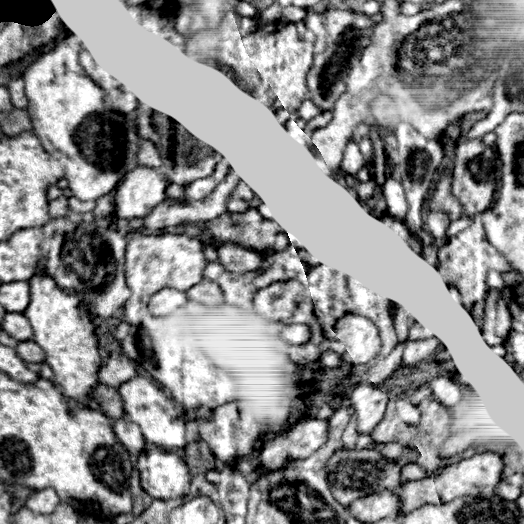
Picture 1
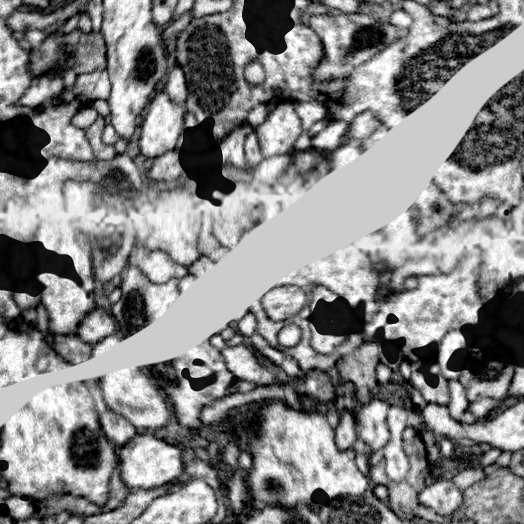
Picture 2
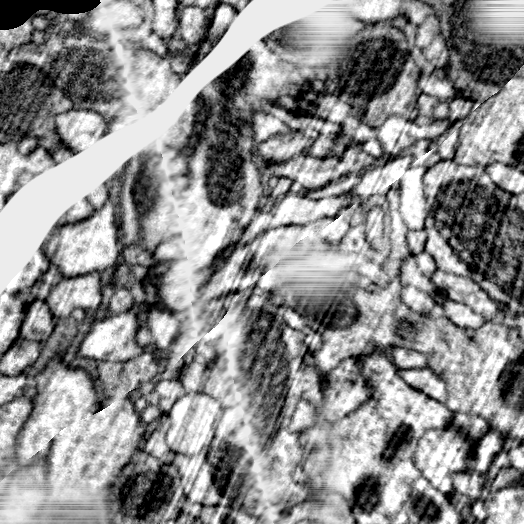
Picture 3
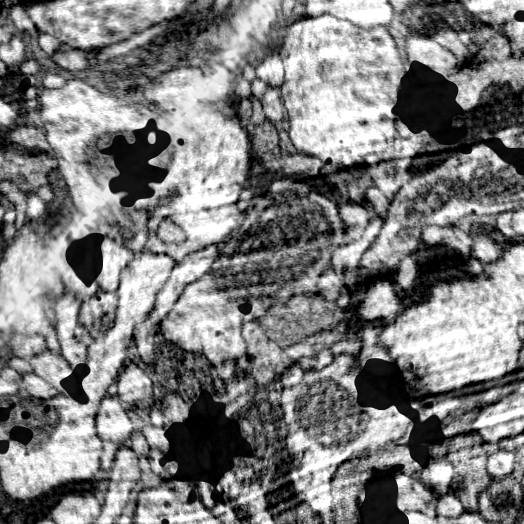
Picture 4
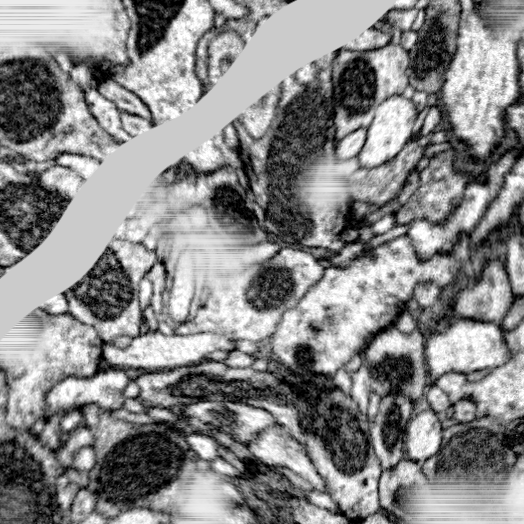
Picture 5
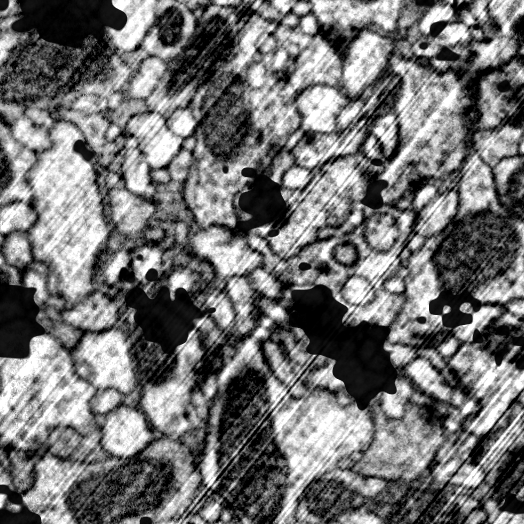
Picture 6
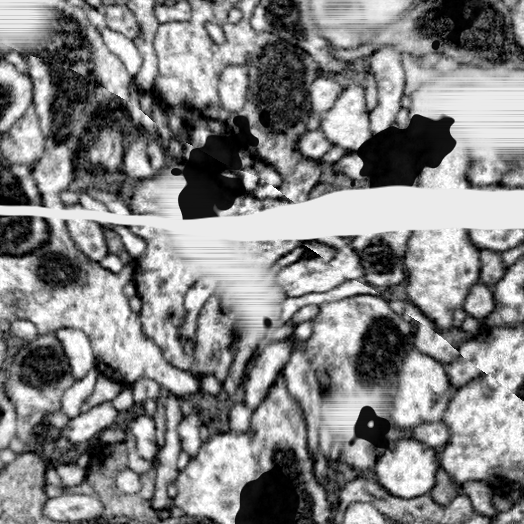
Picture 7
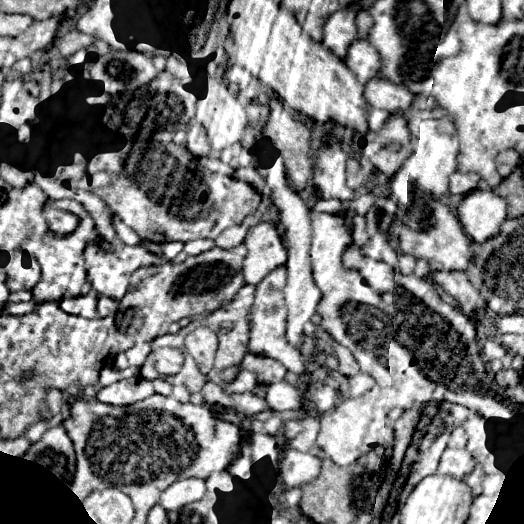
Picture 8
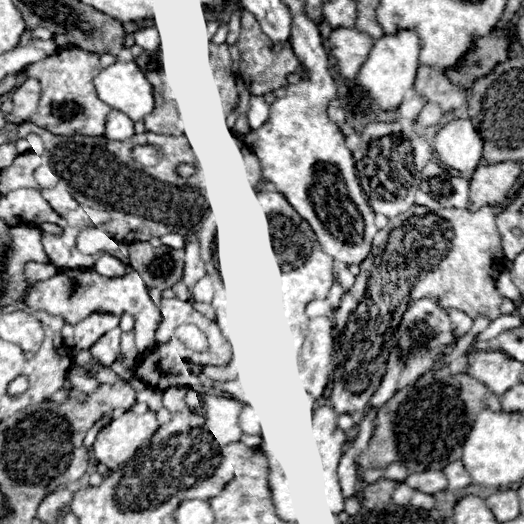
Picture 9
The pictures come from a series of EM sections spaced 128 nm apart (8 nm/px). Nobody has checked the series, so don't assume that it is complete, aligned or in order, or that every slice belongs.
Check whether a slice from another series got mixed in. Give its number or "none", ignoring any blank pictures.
4

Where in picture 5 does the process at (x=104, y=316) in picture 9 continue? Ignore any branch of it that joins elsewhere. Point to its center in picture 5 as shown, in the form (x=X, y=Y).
(x=129, y=102)

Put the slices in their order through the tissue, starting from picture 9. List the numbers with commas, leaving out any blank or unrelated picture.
9, 5, 3, 8, 6, 7, 2, 1

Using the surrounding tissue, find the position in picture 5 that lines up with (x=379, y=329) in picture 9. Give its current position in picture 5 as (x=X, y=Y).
(x=217, y=392)

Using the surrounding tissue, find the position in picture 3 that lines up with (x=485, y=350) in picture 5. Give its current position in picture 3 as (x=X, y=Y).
(x=57, y=260)

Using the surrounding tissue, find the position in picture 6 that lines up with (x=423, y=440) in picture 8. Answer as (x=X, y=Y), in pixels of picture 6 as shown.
(x=343, y=505)

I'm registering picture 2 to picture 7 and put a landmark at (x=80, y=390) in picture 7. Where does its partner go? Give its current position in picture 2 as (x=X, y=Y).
(x=449, y=382)

